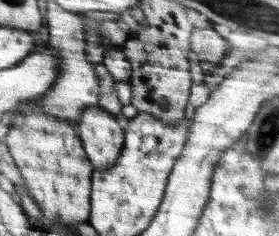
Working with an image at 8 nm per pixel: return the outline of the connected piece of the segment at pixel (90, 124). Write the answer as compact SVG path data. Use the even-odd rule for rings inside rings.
M99 105L84 110L84 122L78 122L88 146L88 158L98 170L112 169L123 152L124 132L116 118Z

